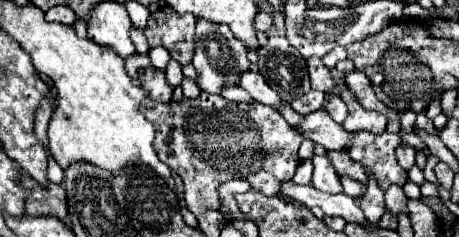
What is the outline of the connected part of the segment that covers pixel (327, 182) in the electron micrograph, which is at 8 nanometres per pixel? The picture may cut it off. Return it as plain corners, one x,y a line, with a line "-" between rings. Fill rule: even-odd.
314,156
314,176
312,176
312,186
330,194
340,194
342,184
340,178
328,160
328,156

